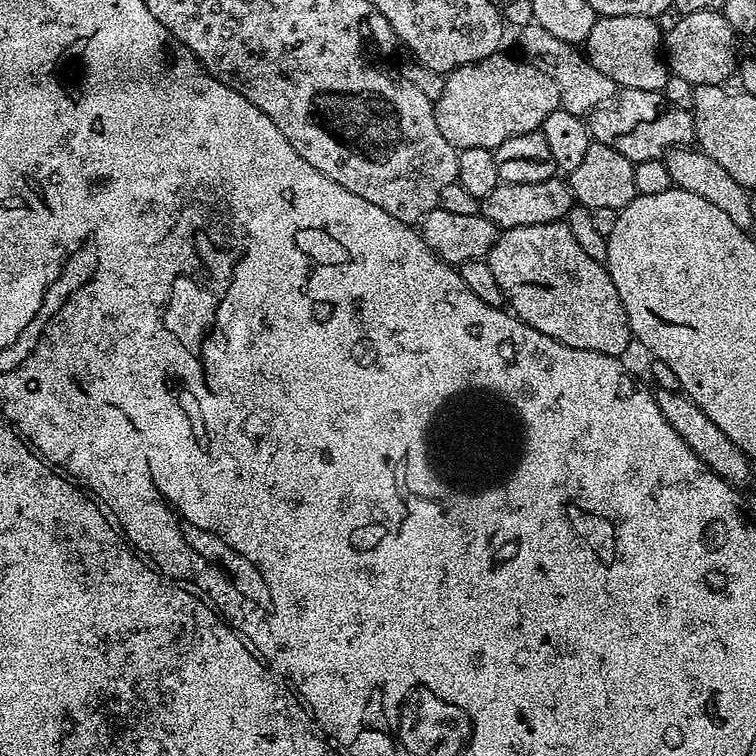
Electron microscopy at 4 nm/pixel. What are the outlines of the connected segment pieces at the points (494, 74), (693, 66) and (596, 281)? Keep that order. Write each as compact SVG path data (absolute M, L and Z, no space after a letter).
M495 52L477 64L458 66L444 76L442 94L434 102L438 130L450 146L495 149L506 138L543 129L546 118L560 107L560 91L548 74L542 74L519 55Z
M723 11L699 12L680 17L678 26L666 33L666 63L671 75L686 78L693 86L698 84L723 84L736 71L738 37Z
M555 220L538 226L503 229L497 235L486 259L494 274L494 282L498 282L502 290L507 307L520 321L529 324L534 330L566 346L574 346L578 350L594 350L598 354L617 358L623 357L628 343L633 343L632 327L628 324L622 298L618 298L618 290L614 290L614 282L607 267L582 251L574 234L570 234L567 223Z

